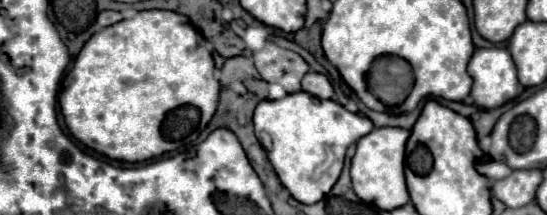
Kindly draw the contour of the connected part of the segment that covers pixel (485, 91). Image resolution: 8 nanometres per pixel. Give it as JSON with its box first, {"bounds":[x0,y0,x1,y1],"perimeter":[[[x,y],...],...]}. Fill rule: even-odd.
{"bounds":[465,48,524,109],"perimeter":[[[477,48],[467,66],[473,85],[465,104],[477,106],[480,109],[499,108],[505,102],[519,98],[524,87],[519,83],[513,58],[507,48]]]}

